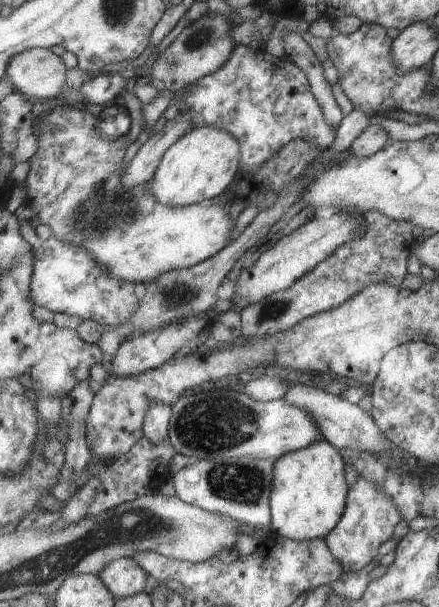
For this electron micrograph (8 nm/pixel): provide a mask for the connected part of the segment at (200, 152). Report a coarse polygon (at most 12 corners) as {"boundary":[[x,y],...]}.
{"boundary":[[193,127],[165,150],[148,189],[170,207],[215,201],[239,143]]}

